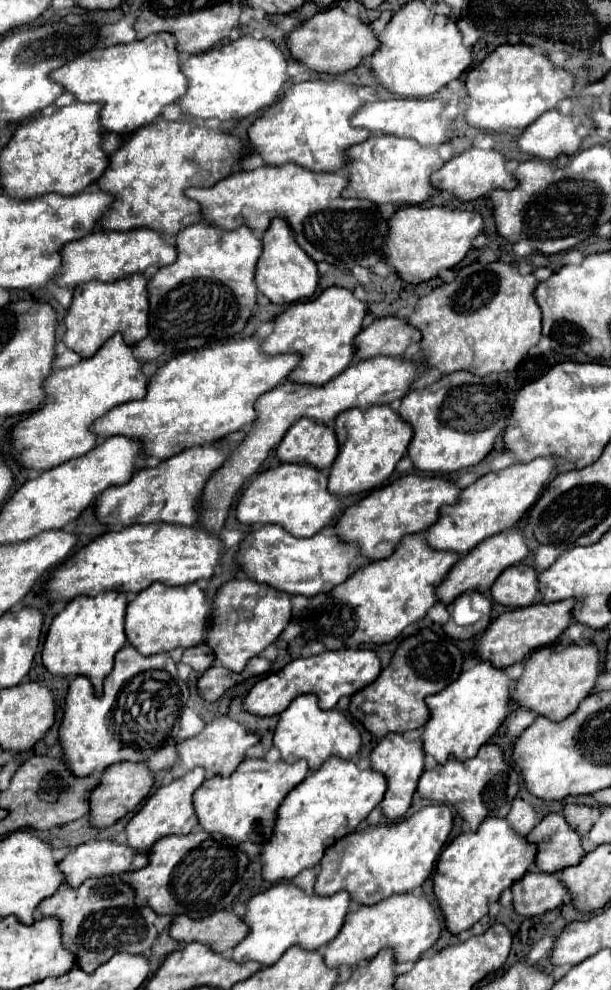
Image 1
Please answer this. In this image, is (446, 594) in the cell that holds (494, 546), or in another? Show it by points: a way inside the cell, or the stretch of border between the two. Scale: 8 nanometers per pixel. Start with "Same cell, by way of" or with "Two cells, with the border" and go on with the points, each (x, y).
Same cell, by way of (476, 571), (462, 573)

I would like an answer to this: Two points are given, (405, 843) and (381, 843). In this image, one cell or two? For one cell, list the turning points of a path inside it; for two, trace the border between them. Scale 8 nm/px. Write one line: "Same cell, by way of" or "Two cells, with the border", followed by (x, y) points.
Same cell, by way of (393, 840)

